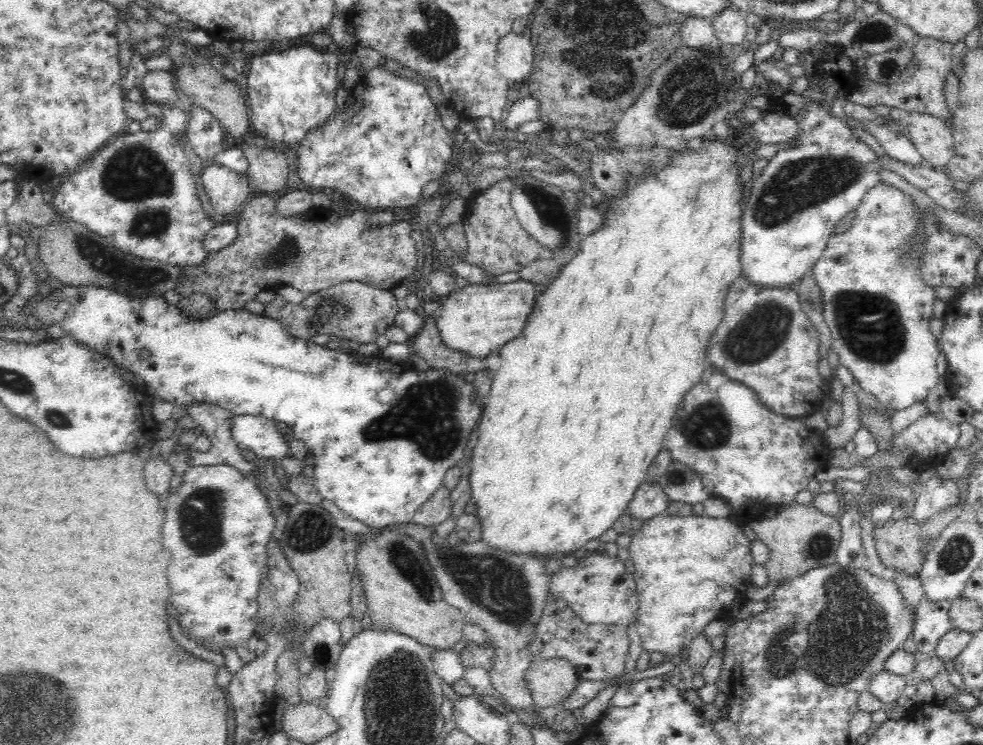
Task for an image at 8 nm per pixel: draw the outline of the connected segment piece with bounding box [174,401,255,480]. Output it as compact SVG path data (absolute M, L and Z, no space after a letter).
M202 401L189 402L186 405L185 410L186 412L188 412L188 414L190 414L190 416L192 416L192 418L194 418L197 424L202 427L203 432L209 437L209 439L211 440L211 444L212 444L210 450L206 452L200 452L199 450L193 449L192 447L184 446L182 442L177 441L174 452L177 454L180 454L180 453L186 454L187 459L188 459L188 467L218 466L218 464L228 464L228 466L238 469L239 472L242 472L246 476L249 476L250 478L253 478L255 480L254 476L249 475L249 472L251 472L252 469L254 469L253 462L244 460L244 458L241 456L241 452L238 448L237 442L232 438L231 428L229 427L229 418L232 416L232 414L230 414L226 409L218 405L215 405L214 403L206 403Z

